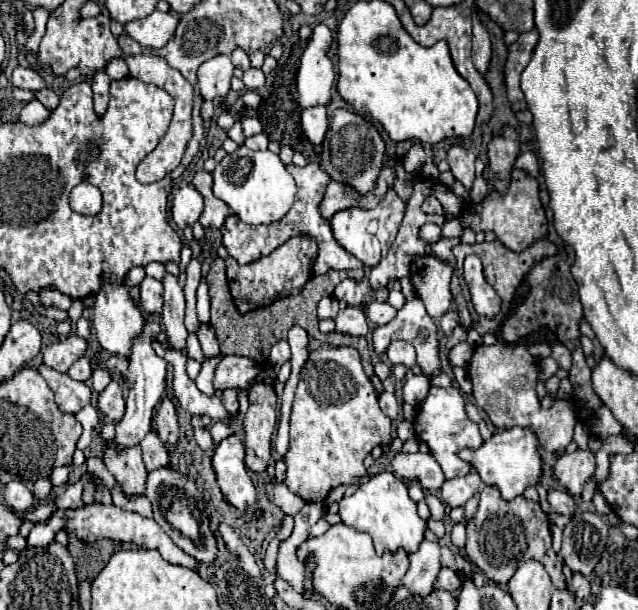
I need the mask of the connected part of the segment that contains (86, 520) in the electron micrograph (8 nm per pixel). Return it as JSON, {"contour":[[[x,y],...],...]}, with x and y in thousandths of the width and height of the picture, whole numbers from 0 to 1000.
{"contour":[[[147,825],[141,831],[132,831],[132,834],[107,834],[107,838],[97,838],[91,834],[88,838],[91,844],[107,844],[107,861],[103,861],[103,870],[116,874],[122,884],[129,887],[154,887],[160,880],[169,880],[169,884],[185,884],[185,887],[201,887],[201,890],[213,890],[219,897],[229,897],[229,900],[248,900],[251,910],[270,923],[270,926],[285,926],[292,933],[301,933],[301,936],[310,936],[310,923],[292,910],[285,900],[279,900],[270,884],[248,864],[248,857],[241,857],[241,851],[229,851],[210,838],[194,838],[182,828],[163,828],[163,825]]]}

